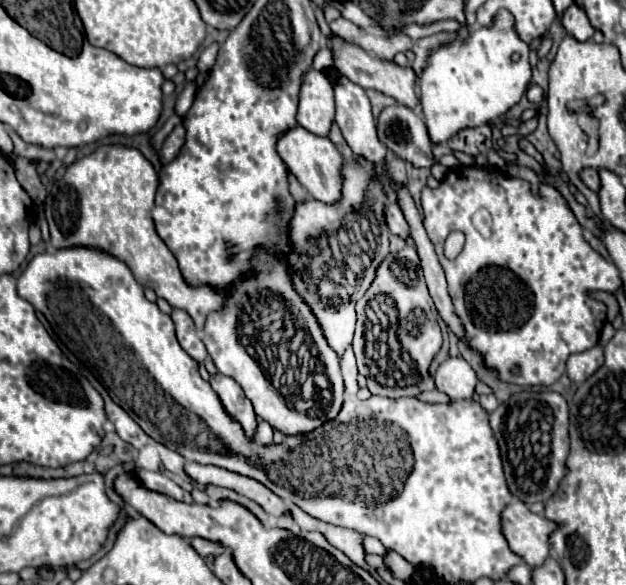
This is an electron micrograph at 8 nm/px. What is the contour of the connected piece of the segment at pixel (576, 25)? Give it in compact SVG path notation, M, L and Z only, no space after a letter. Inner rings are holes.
M570 5L564 11L562 25L568 31L568 35L572 35L578 41L588 41L594 35L594 27L590 25L586 11L582 11L582 7L578 7L578 5Z

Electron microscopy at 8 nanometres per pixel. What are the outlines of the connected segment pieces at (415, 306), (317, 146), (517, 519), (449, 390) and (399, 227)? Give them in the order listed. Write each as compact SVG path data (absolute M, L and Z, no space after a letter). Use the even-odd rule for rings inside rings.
M408 245L398 255L392 255L390 259L386 259L386 263L378 269L374 283L356 305L358 305L356 307L358 325L356 325L356 337L352 345L354 345L354 353L358 361L358 371L360 375L366 377L366 385L370 393L396 399L396 397L416 397L422 391L432 391L434 379L428 373L428 367L442 347L442 333L438 325L438 311L434 307L434 301L428 295L428 287L424 283L416 249ZM388 295L390 299L394 299L392 303L396 313L392 311L386 323L382 321L370 323L366 315L370 301L378 297L388 297Z
M296 125L290 131L284 131L276 143L276 151L286 163L288 171L292 171L302 187L316 199L324 203L334 203L340 199L340 187L342 187L342 177L340 177L340 165L344 163L344 157L338 153L338 149L332 145L328 137L314 135L306 131L304 127Z
M522 501L508 505L502 513L502 531L514 553L530 567L540 567L550 557L550 535L558 523L532 513Z
M452 357L444 361L436 371L436 387L450 399L468 399L474 395L478 383L476 371L462 359Z
M386 203L386 223L390 231L402 239L410 237L410 225L402 213L402 209L396 203Z

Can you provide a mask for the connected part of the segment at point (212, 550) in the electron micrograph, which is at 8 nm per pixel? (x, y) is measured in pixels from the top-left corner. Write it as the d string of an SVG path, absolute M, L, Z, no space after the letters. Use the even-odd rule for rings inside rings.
M190 539L190 545L194 547L194 551L200 555L200 557L208 557L208 555L220 555L224 551L222 545L218 543L212 543L212 541L206 541L206 539Z

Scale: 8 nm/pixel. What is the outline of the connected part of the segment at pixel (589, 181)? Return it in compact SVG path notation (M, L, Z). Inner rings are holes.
M584 169L580 173L580 177L584 179L584 183L592 189L592 191L600 191L600 179L598 179L598 171L596 169Z

